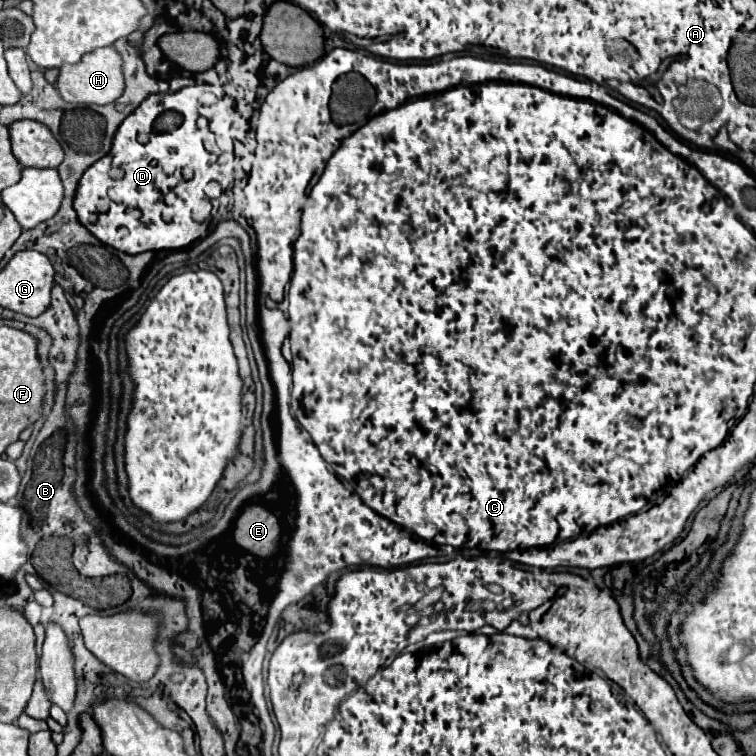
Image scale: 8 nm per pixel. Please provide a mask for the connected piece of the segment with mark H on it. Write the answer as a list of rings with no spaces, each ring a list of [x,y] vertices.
[[[113,46],[87,52],[77,64],[65,64],[59,68],[55,88],[61,94],[61,98],[65,98],[65,102],[71,104],[109,104],[117,100],[117,96],[121,96],[123,90],[121,56],[115,52]]]

